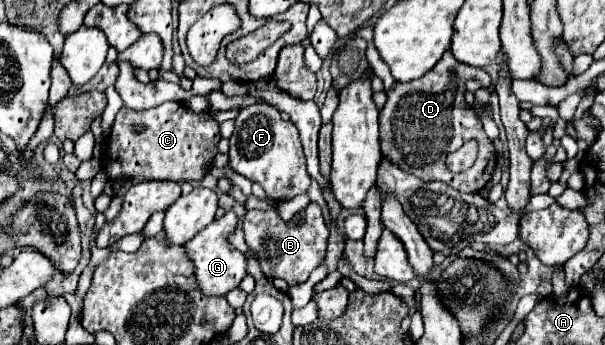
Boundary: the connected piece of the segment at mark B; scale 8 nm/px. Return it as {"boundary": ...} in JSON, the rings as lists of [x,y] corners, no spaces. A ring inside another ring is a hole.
{"boundary":[[[310,202],[304,210],[304,216],[306,218],[302,224],[288,224],[276,214],[276,210],[246,212],[242,224],[244,238],[246,244],[258,254],[260,268],[266,278],[284,278],[290,286],[300,284],[322,262],[326,240],[328,240],[328,226],[322,218],[320,206],[316,202]]]}

